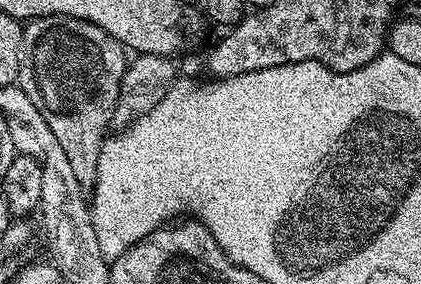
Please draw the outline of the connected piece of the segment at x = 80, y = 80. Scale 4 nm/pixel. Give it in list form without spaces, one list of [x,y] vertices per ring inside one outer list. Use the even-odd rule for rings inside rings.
[[[43,16],[27,21],[23,29],[18,86],[26,98],[38,106],[42,118],[46,118],[50,131],[58,138],[70,167],[74,169],[74,175],[78,177],[78,186],[91,190],[96,187],[98,178],[98,154],[109,135],[112,115],[120,100],[124,69],[130,63],[129,57],[124,57],[126,49],[96,24],[69,16]]]

